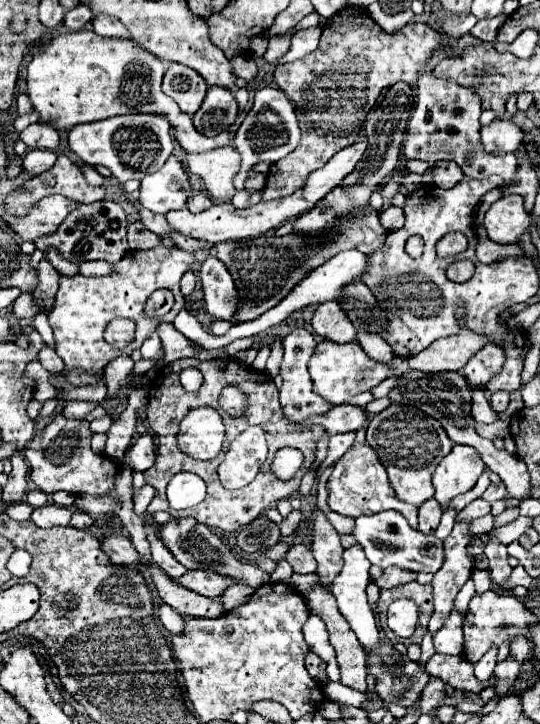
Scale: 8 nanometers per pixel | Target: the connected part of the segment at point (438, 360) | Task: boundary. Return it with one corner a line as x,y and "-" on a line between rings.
462,328
456,336
440,338
432,342
424,352
412,356
408,360
412,370
420,372
446,372
446,370
460,370
476,350
482,350
488,344
488,336
474,334
468,328

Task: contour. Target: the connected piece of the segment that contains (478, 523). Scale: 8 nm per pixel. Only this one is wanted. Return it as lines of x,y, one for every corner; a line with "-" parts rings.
486,514
478,520
474,520
474,526
472,526
472,534
488,534
490,530
494,528
494,516
492,514

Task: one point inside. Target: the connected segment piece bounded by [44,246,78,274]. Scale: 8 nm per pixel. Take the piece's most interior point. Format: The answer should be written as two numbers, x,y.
52,255

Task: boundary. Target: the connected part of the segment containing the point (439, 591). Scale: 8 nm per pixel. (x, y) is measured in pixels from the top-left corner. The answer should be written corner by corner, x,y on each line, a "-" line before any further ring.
456,520
452,534
444,540
444,564
434,574
434,614
430,618
428,630
434,634
452,612
452,602
460,588
472,574
474,558
468,554
470,546
470,520

